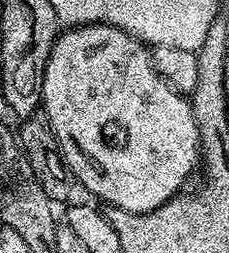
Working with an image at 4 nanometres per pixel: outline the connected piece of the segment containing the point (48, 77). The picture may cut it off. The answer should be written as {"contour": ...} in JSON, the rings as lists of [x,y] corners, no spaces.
{"contour":[[[78,25],[66,28],[51,47],[51,55],[47,59],[47,67],[43,71],[41,105],[43,106],[44,120],[53,133],[53,137],[57,141],[57,148],[61,150],[61,155],[65,158],[65,163],[69,166],[70,174],[75,178],[76,184],[80,188],[82,185],[87,192],[94,193],[98,197],[98,199],[96,198],[98,202],[106,201],[106,206],[132,213],[150,213],[163,203],[167,203],[171,198],[178,196],[188,186],[185,184],[188,183],[189,176],[196,169],[198,172],[203,150],[192,104],[182,94],[175,92],[167,84],[165,78],[159,75],[159,71],[153,65],[152,52],[136,37],[124,33],[119,27],[114,25]]]}

